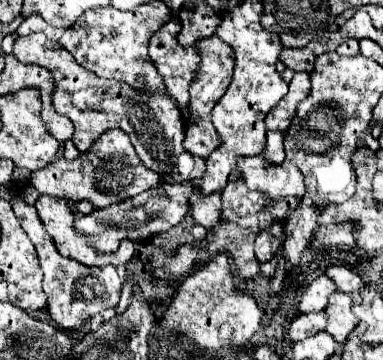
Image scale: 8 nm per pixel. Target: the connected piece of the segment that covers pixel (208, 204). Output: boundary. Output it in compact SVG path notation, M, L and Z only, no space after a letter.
M200 189L192 191L192 195L190 195L190 215L194 217L194 221L198 225L212 231L214 225L218 225L222 221L220 191L210 193L210 195L202 195Z

